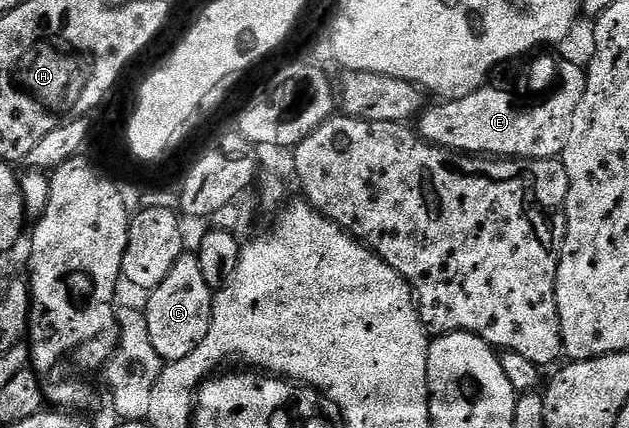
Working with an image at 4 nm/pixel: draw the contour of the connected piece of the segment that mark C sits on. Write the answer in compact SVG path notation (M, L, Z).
M191 251L184 252L183 256L177 259L177 263L173 263L173 271L169 271L169 275L165 275L165 279L157 288L150 290L145 310L149 342L152 343L163 363L180 361L185 359L185 355L193 355L193 351L197 351L201 339L205 339L205 335L209 335L212 300L213 290L209 287L209 283L205 283L205 275L201 275L201 263L198 256Z

